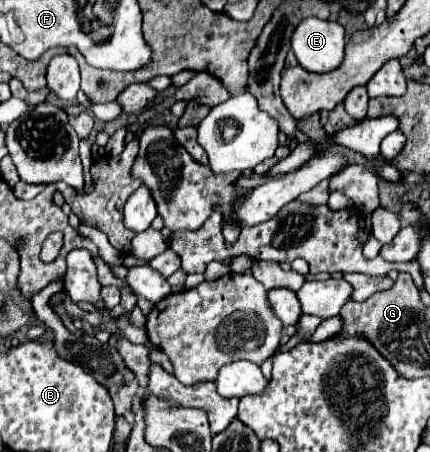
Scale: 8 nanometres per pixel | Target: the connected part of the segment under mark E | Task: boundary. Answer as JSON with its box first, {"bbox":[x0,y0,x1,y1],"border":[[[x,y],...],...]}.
{"bbox":[292,18,344,72],"border":[[[304,18],[292,34],[298,64],[310,72],[330,72],[344,58],[344,28],[332,20]]]}

